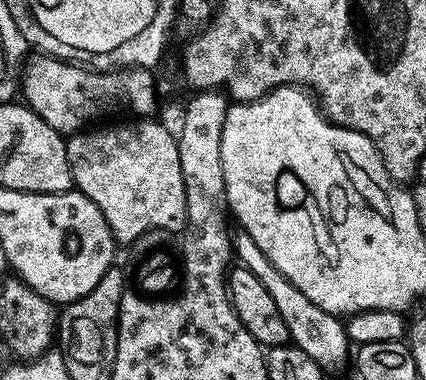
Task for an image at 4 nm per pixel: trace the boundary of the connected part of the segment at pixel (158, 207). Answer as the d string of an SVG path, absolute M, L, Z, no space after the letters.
M135 118L130 122L115 122L112 128L103 128L107 126L95 126L90 130L74 133L67 140L67 157L69 158L69 166L71 167L71 183L81 193L85 194L85 198L89 198L89 202L93 202L93 206L97 206L97 210L101 210L101 214L105 214L105 222L109 226L109 230L113 234L116 245L130 246L134 240L141 238L141 234L146 232L154 232L158 230L160 233L179 232L182 233L187 226L187 203L185 202L185 186L181 178L181 154L177 154L177 146L179 141L176 133L171 132L163 124L158 124L155 118Z

